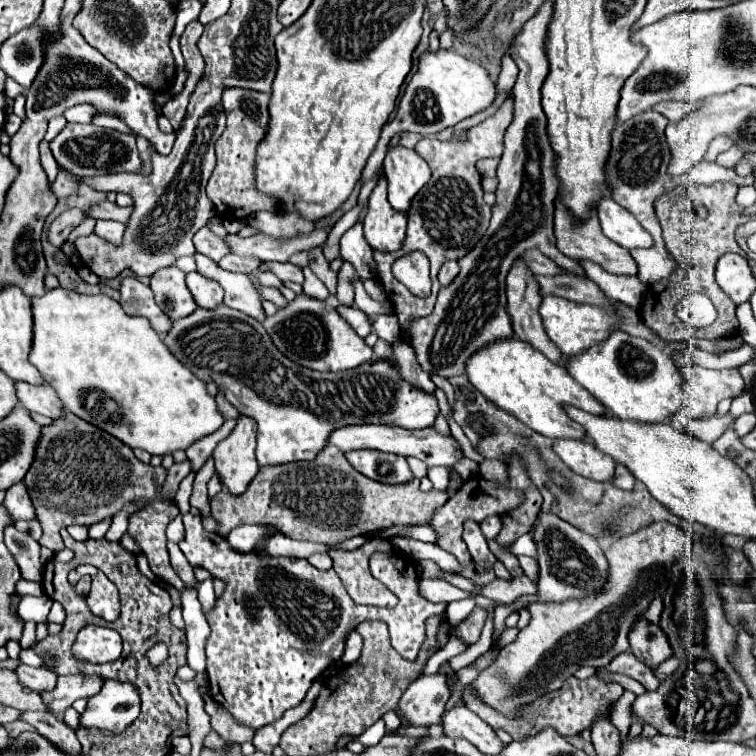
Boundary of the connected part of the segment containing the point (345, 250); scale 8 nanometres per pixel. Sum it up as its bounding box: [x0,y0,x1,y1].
[340,221,376,279]

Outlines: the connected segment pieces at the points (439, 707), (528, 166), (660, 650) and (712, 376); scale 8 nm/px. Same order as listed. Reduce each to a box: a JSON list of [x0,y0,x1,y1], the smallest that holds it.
[[398,673,450,727],[402,1,584,377],[628,615,672,671],[670,365,744,429]]

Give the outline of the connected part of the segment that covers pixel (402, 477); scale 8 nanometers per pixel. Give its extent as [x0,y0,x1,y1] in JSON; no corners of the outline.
[346,449,412,483]

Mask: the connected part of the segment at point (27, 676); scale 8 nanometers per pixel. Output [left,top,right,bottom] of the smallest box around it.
[16,663,56,691]

